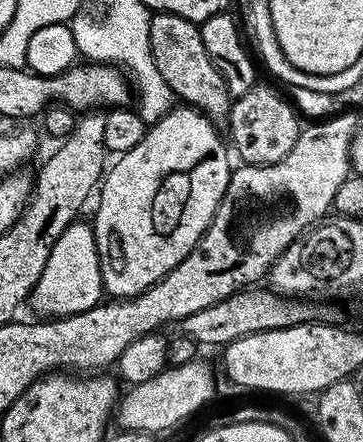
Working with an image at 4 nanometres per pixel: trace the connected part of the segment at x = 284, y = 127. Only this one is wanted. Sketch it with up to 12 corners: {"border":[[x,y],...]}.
{"border":[[256,82],[232,102],[226,126],[244,164],[293,149],[301,115]]}

